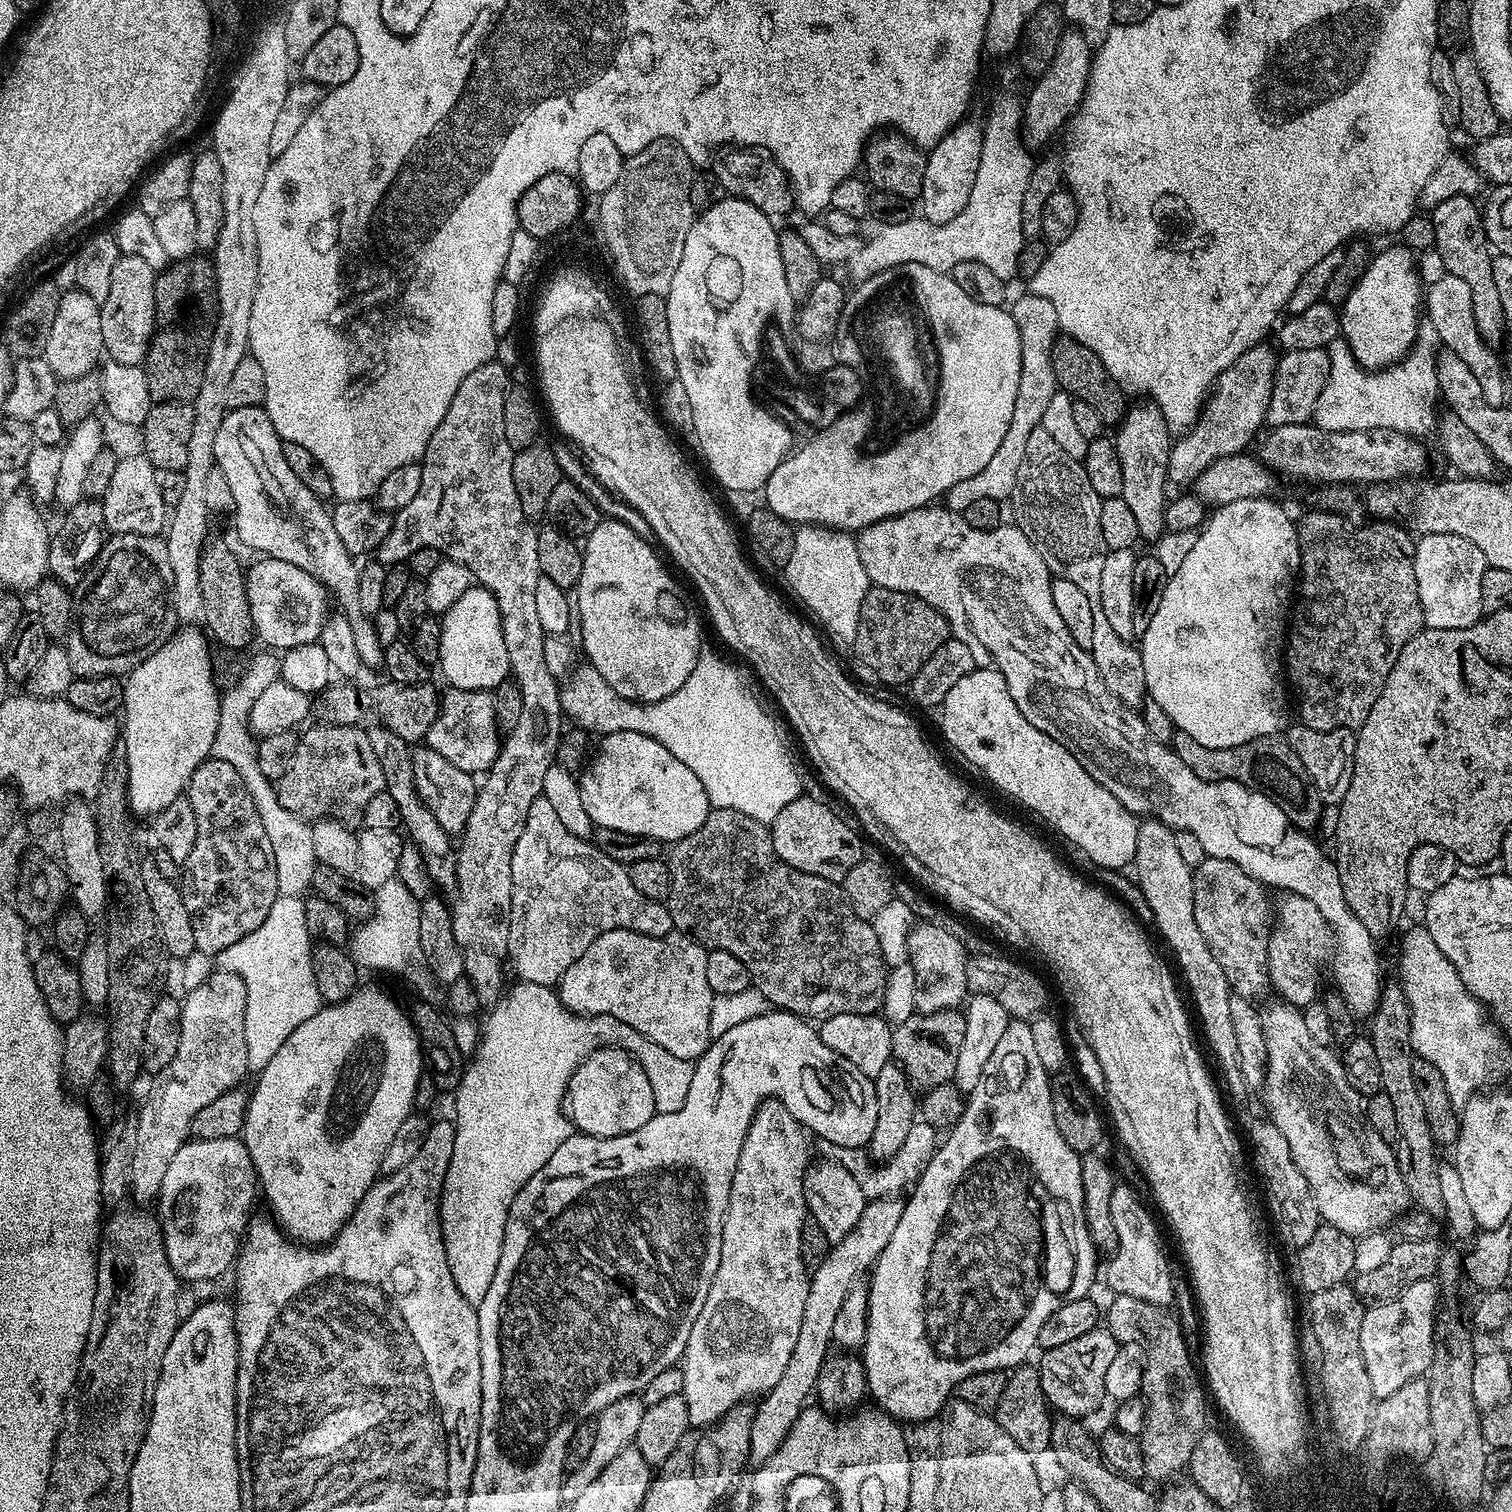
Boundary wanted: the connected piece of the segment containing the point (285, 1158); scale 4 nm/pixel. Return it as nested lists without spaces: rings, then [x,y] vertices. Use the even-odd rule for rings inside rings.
[[[357,987],[352,995],[337,1004],[324,1004],[316,1011],[314,1018],[306,1018],[282,1046],[278,1046],[278,1054],[266,1062],[266,1066],[259,1069],[256,1085],[250,1088],[248,1105],[246,1106],[246,1118],[244,1119],[244,1131],[242,1139],[246,1150],[252,1159],[252,1166],[256,1171],[259,1191],[268,1199],[268,1204],[272,1207],[271,1215],[277,1225],[293,1241],[304,1246],[323,1246],[336,1237],[342,1230],[342,1226],[354,1214],[358,1202],[372,1189],[378,1177],[381,1175],[382,1154],[386,1154],[390,1142],[394,1138],[398,1126],[406,1122],[408,1116],[413,1115],[414,1094],[418,1083],[418,1078],[426,1068],[426,1056],[420,1053],[422,1041],[416,1034],[416,1026],[412,1023],[411,1015],[400,1009],[400,1004],[388,992],[383,992],[380,988]]]

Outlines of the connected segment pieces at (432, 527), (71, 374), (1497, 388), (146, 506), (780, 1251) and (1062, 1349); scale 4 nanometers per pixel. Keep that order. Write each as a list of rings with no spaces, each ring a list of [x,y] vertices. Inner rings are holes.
[[[497,362],[483,364],[482,366],[478,366],[478,370],[474,370],[474,374],[466,374],[466,378],[462,381],[462,386],[458,386],[458,394],[454,394],[454,402],[450,402],[450,406],[446,410],[446,418],[442,418],[438,430],[434,430],[434,434],[426,446],[424,455],[419,461],[420,469],[422,470],[422,486],[418,486],[418,494],[414,494],[413,500],[406,502],[406,506],[402,506],[400,511],[392,516],[390,530],[386,534],[386,538],[382,538],[382,542],[377,546],[374,553],[375,559],[379,560],[381,564],[385,566],[400,566],[408,561],[410,554],[414,554],[414,550],[433,548],[440,552],[441,557],[458,562],[462,566],[470,569],[472,571],[473,581],[479,587],[490,590],[498,602],[498,610],[502,618],[502,638],[506,638],[506,654],[510,658],[510,676],[515,681],[518,690],[521,691],[522,716],[518,721],[518,726],[515,726],[512,732],[507,733],[503,737],[500,752],[496,756],[492,767],[488,769],[486,775],[483,777],[483,780],[485,779],[484,784],[482,780],[482,783],[479,785],[476,793],[476,801],[474,802],[474,810],[470,814],[470,822],[464,828],[458,840],[458,847],[455,849],[457,884],[454,896],[460,899],[460,904],[455,905],[453,903],[450,908],[452,929],[454,930],[454,938],[458,942],[460,953],[464,959],[464,976],[472,983],[474,994],[477,995],[479,1003],[484,1006],[495,1004],[506,988],[506,983],[504,984],[504,964],[506,968],[506,961],[509,959],[508,939],[510,938],[510,902],[512,901],[512,859],[514,858],[514,846],[518,846],[518,838],[522,838],[522,826],[526,826],[526,814],[530,814],[530,805],[542,795],[542,778],[546,778],[546,770],[550,770],[552,765],[557,763],[560,741],[562,739],[562,732],[560,733],[562,713],[559,700],[561,685],[556,678],[551,676],[549,668],[546,667],[545,651],[543,650],[543,640],[546,634],[542,630],[542,622],[538,622],[538,610],[536,609],[536,587],[538,586],[538,578],[540,577],[540,567],[538,566],[538,538],[536,537],[538,528],[537,525],[532,525],[535,523],[533,523],[530,517],[522,514],[522,502],[518,502],[518,490],[514,490],[514,466],[512,465],[514,449],[510,446],[510,442],[506,442],[504,403],[506,402],[506,394],[510,387],[508,376],[510,376],[509,369],[504,368],[503,365]]]
[[[71,291],[61,295],[58,314],[54,314],[54,326],[50,326],[50,338],[46,338],[42,353],[43,360],[60,380],[77,380],[79,376],[89,375],[97,367],[96,359],[104,352],[100,304],[90,294]]]
[[[1449,275],[1442,277],[1435,284],[1427,286],[1426,315],[1433,320],[1434,325],[1438,328],[1441,345],[1462,358],[1463,362],[1470,366],[1470,370],[1474,372],[1474,378],[1478,378],[1478,383],[1482,386],[1482,394],[1486,394],[1486,402],[1495,408],[1501,407],[1505,403],[1504,372],[1500,369],[1499,360],[1492,353],[1495,352],[1493,345],[1487,344],[1482,338],[1482,334],[1478,334],[1478,326],[1474,326],[1474,301],[1470,299],[1470,286],[1466,286],[1466,282],[1462,282],[1462,278],[1454,278]]]
[[[141,454],[117,459],[109,488],[102,498],[104,527],[109,533],[160,536],[166,528],[166,505],[160,489],[160,477],[155,466]]]
[[[771,1098],[763,1100],[746,1130],[746,1138],[742,1142],[742,1154],[738,1154],[738,1166],[734,1170],[734,1182],[730,1186],[730,1206],[726,1210],[726,1218],[722,1226],[722,1258],[718,1262],[718,1274],[714,1274],[714,1282],[710,1282],[710,1294],[706,1294],[706,1302],[702,1302],[702,1314],[694,1322],[694,1330],[690,1330],[688,1345],[682,1357],[684,1390],[683,1398],[689,1410],[689,1422],[692,1426],[711,1426],[731,1410],[739,1408],[751,1396],[763,1397],[774,1386],[778,1386],[778,1378],[786,1374],[786,1366],[790,1362],[790,1354],[794,1354],[794,1345],[798,1343],[798,1329],[802,1327],[802,1313],[806,1310],[806,1294],[808,1293],[809,1273],[802,1264],[799,1250],[799,1238],[806,1219],[804,1206],[804,1173],[808,1170],[808,1140],[806,1129],[798,1123],[786,1110],[780,1100]]]
[[[1097,1326],[1090,1330],[1090,1334],[1082,1334],[1070,1342],[1065,1342],[1063,1346],[1047,1349],[1040,1364],[1038,1363],[1038,1371],[1049,1405],[1057,1413],[1085,1418],[1084,1416],[1090,1415],[1100,1403],[1105,1403],[1106,1373],[1114,1363],[1114,1354],[1118,1354],[1120,1347],[1107,1327]]]

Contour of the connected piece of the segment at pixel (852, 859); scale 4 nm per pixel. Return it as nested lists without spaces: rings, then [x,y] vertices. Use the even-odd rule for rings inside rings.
[[[801,794],[788,806],[783,807],[782,812],[770,823],[770,827],[774,850],[778,850],[778,858],[782,858],[782,862],[794,866],[794,870],[802,870],[806,874],[818,874],[818,878],[826,878],[835,884],[843,882],[846,874],[850,874],[850,870],[854,870],[854,866],[858,866],[858,862],[866,856],[859,834],[834,809],[827,808],[822,801],[815,800],[807,794]]]

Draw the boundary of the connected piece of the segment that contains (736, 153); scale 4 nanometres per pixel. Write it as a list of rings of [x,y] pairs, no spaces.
[[[728,146],[711,157],[711,164],[711,175],[716,177],[729,197],[750,202],[750,206],[758,206],[762,214],[773,218],[779,218],[788,211],[793,211],[792,185],[788,182],[788,174],[776,161],[775,156],[765,148]]]

